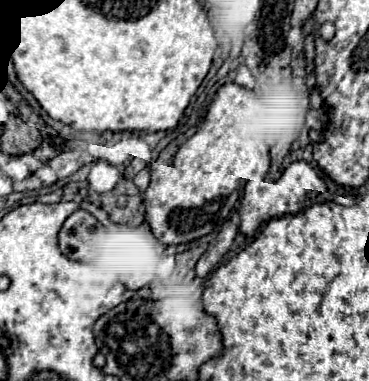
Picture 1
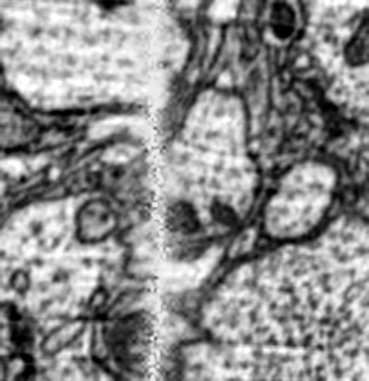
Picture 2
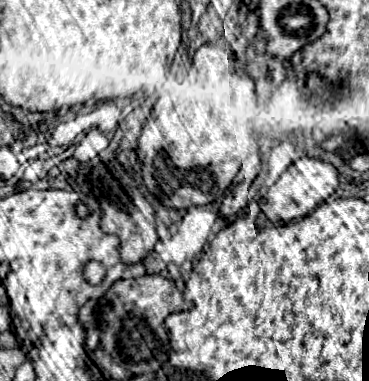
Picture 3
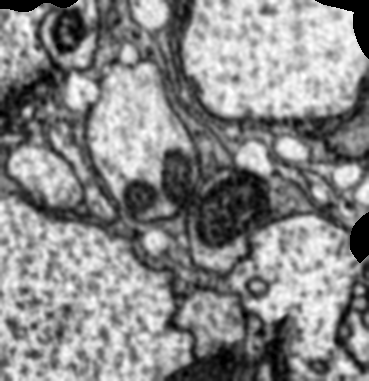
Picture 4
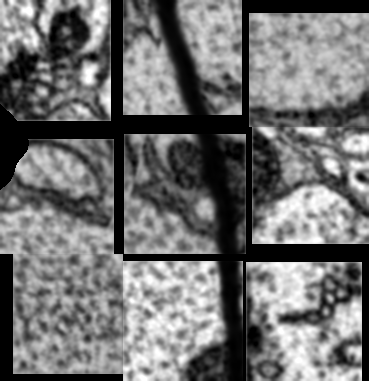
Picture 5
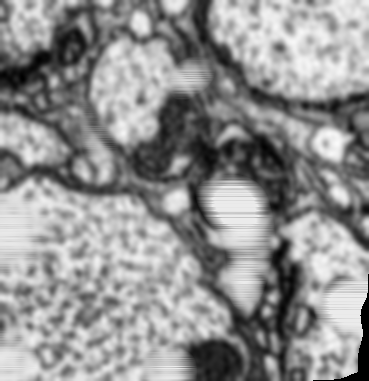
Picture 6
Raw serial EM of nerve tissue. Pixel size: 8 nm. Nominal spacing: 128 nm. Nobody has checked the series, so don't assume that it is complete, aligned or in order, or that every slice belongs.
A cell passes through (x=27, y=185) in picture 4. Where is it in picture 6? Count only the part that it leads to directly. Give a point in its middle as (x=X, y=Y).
(x=35, y=146)

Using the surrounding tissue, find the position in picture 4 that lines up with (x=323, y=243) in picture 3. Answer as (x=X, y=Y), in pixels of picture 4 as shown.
(x=30, y=254)

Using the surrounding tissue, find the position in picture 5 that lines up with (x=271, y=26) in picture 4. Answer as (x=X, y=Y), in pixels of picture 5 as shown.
(x=267, y=27)

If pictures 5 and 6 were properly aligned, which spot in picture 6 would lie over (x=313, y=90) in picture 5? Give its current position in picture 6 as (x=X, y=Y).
(x=323, y=86)

